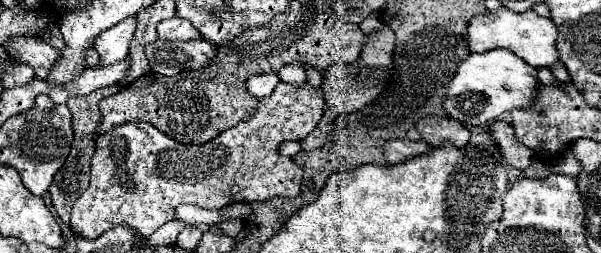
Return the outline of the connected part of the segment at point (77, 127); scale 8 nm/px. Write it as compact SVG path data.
M110 85L110 87L104 87L104 89L98 89L98 91L90 93L86 97L70 97L66 101L66 105L70 107L72 117L74 117L74 145L70 149L70 155L68 155L66 163L56 173L52 187L48 189L50 199L52 199L52 205L54 205L56 213L60 215L60 219L66 225L70 225L70 209L72 209L72 203L84 193L84 189L88 187L88 181L90 181L90 159L94 155L94 145L96 145L96 141L94 141L94 129L102 121L102 115L100 115L100 109L98 109L98 101L102 97L108 97L110 93L118 93L120 89L122 89L120 85Z

